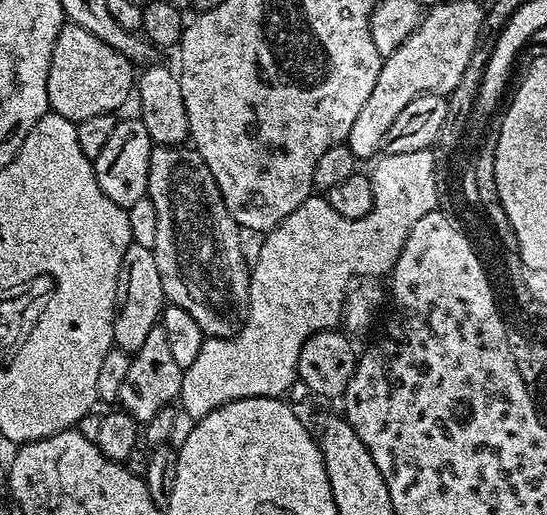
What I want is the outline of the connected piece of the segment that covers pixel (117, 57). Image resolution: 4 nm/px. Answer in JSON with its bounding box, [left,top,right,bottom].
[47,23,137,122]

